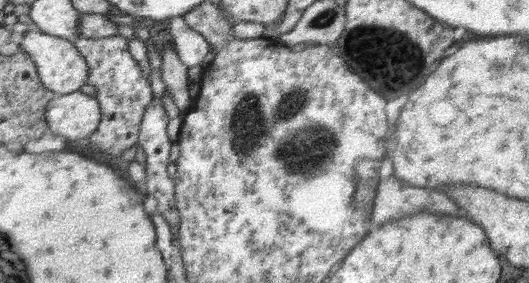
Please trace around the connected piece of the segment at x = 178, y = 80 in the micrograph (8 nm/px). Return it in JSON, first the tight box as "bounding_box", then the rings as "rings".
{"bounding_box":[160,46,191,112],"rings":[[[165,46],[161,51],[160,72],[163,82],[173,96],[173,102],[178,106],[179,112],[187,112],[191,106],[189,91],[187,90],[188,66],[178,58],[173,46]]]}

